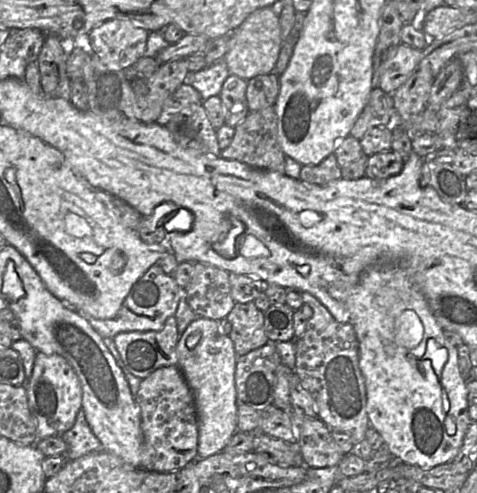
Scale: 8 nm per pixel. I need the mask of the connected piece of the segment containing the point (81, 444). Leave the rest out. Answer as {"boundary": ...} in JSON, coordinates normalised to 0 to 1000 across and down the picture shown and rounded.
{"boundary":[[[172,830],[164,836],[153,866],[138,874],[128,888],[140,903],[134,925],[138,935],[157,933],[176,923],[216,913],[210,895],[184,862]]]}

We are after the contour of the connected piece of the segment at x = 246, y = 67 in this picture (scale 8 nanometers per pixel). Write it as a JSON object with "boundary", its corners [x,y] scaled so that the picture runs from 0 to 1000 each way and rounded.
{"boundary":[[[570,14],[543,16],[478,73],[478,101],[470,114],[482,150],[514,164],[570,148],[589,99],[585,28]]]}

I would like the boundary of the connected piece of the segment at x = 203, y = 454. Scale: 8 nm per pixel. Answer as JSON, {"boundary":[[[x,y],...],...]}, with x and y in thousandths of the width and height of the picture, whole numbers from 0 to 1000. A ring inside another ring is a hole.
{"boundary":[[[413,643],[375,684],[371,696],[371,742],[379,751],[407,807],[415,856],[415,927],[434,931],[470,913],[497,874],[497,807],[493,787],[493,748],[499,722],[488,692],[468,677],[453,649]]]}

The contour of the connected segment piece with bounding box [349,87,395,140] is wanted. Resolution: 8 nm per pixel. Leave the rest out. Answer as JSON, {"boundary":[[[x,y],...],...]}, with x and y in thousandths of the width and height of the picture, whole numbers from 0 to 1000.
{"boundary":[[[795,176],[778,183],[771,209],[744,245],[732,276],[751,284],[778,260],[809,256],[828,245],[828,219],[822,193],[807,189]]]}

